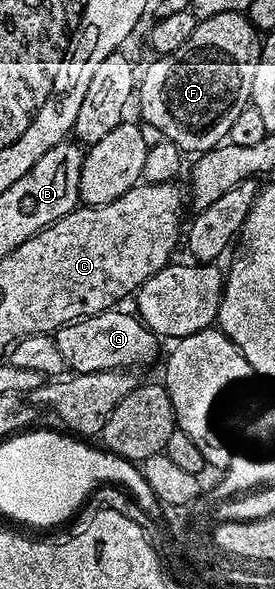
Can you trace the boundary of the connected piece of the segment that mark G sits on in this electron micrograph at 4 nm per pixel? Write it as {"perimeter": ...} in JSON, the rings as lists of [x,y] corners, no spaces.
{"perimeter":[[[111,310],[83,320],[74,320],[53,333],[56,346],[64,354],[71,373],[134,370],[137,364],[150,364],[158,356],[159,337],[146,327],[133,311]]]}

